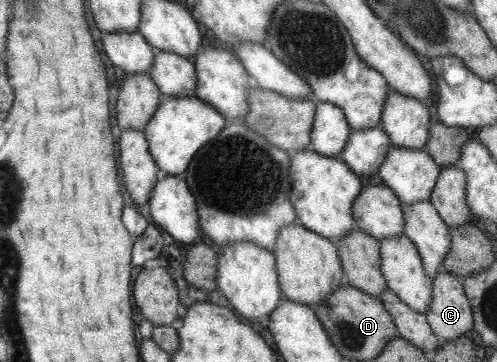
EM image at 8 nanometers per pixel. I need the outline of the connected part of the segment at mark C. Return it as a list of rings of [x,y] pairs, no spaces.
[[[440,270],[432,281],[433,295],[425,318],[436,337],[450,341],[473,329],[472,306],[458,279]]]

